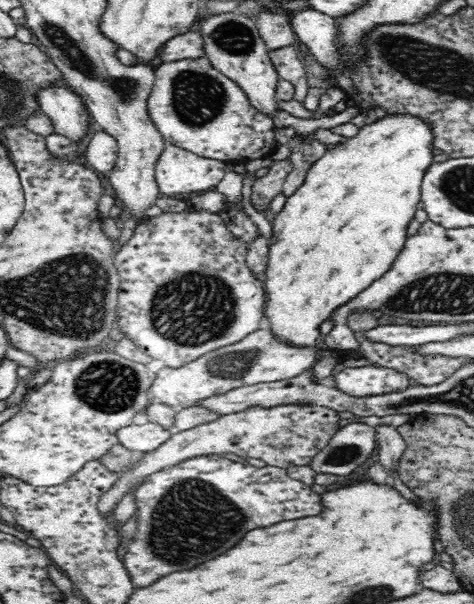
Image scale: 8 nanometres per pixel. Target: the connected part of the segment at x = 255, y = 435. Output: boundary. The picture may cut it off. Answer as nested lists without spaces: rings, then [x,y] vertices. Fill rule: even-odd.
[[[282,403],[263,407],[253,405],[236,413],[220,414],[212,421],[204,422],[188,431],[173,431],[170,441],[158,449],[143,453],[128,471],[121,473],[118,483],[100,497],[99,507],[107,514],[116,507],[120,498],[138,482],[142,483],[147,475],[161,469],[178,465],[182,461],[205,455],[235,453],[252,462],[290,469],[292,465],[311,465],[312,459],[328,445],[330,439],[340,431],[338,410],[320,405],[301,405],[301,403]]]

